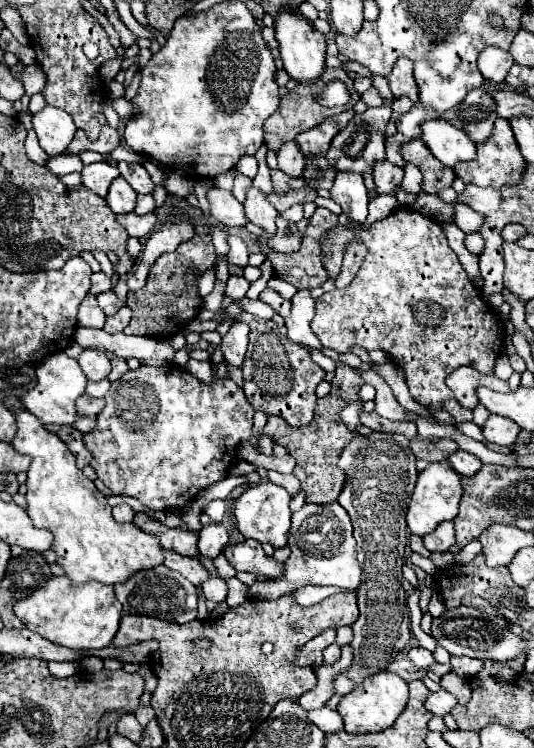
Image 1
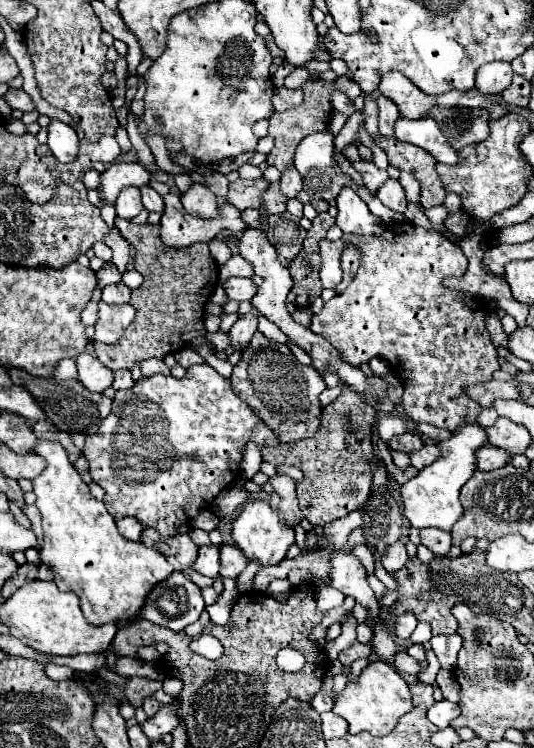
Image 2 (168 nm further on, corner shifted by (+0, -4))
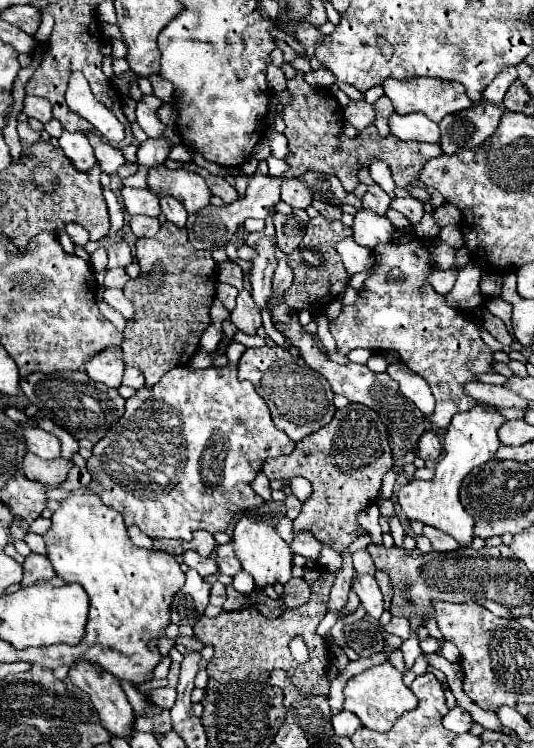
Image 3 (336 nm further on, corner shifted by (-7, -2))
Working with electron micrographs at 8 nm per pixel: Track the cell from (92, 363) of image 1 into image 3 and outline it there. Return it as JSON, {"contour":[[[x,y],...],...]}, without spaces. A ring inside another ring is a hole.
{"contour":[[[117,346],[105,348],[103,352],[99,352],[97,356],[93,356],[87,364],[85,370],[89,374],[91,380],[107,384],[109,388],[119,388],[121,386],[121,378],[123,378],[123,358],[121,358],[121,350]]]}

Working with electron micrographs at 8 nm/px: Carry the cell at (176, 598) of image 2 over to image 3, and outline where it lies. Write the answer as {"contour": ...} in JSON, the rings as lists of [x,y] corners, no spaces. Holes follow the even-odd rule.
{"contour":[[[187,570],[187,582],[185,586],[173,596],[171,604],[171,622],[173,624],[189,624],[195,626],[195,622],[203,616],[207,604],[209,604],[209,588],[211,584],[205,582],[195,570]]]}

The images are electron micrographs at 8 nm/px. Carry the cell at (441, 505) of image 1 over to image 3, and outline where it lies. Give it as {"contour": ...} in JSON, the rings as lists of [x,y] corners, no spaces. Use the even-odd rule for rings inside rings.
{"contour":[[[485,406],[471,408],[469,412],[461,412],[453,416],[451,426],[447,428],[447,434],[443,438],[443,454],[437,460],[435,476],[429,482],[423,480],[411,480],[399,490],[399,506],[407,514],[409,520],[419,520],[427,526],[433,526],[441,532],[451,534],[461,546],[467,546],[473,540],[473,518],[465,512],[461,500],[459,500],[459,488],[463,478],[477,466],[485,464],[495,456],[501,442],[497,438],[499,426],[505,422],[505,418],[499,414],[499,410],[489,410]]]}

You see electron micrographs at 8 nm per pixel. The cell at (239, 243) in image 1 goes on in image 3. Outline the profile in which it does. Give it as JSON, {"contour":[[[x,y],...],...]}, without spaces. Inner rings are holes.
{"contour":[[[245,288],[239,290],[237,306],[235,306],[233,314],[231,314],[231,320],[245,334],[255,334],[255,330],[261,326],[261,314],[257,312],[249,290],[245,290]]]}

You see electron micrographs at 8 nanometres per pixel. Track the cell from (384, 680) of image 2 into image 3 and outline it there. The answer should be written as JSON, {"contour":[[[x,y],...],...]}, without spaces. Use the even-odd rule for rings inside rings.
{"contour":[[[389,660],[353,676],[345,686],[343,708],[353,712],[361,720],[361,724],[369,730],[389,732],[391,726],[403,716],[403,712],[409,712],[415,706],[417,706],[417,696],[411,692],[411,688],[405,686],[403,674]]]}

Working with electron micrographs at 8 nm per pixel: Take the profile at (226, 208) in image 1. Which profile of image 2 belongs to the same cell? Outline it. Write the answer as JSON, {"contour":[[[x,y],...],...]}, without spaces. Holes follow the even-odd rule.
{"contour":[[[192,184],[186,192],[182,192],[180,202],[190,216],[214,218],[214,214],[218,214],[216,196],[202,184]]]}

